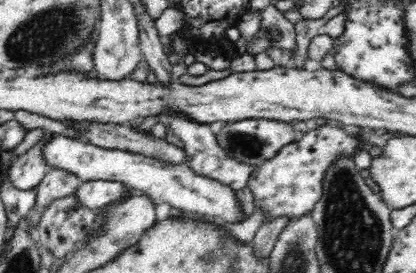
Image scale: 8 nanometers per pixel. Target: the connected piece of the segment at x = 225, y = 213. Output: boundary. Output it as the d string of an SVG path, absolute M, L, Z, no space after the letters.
M62 132L51 134L45 141L41 147L41 158L49 170L72 173L83 182L93 180L117 182L146 194L155 204L166 202L181 211L215 217L223 221L242 220L238 218L239 206L236 203L235 192L212 179L196 175L185 163L170 164L136 152L104 149L84 139L66 136Z

